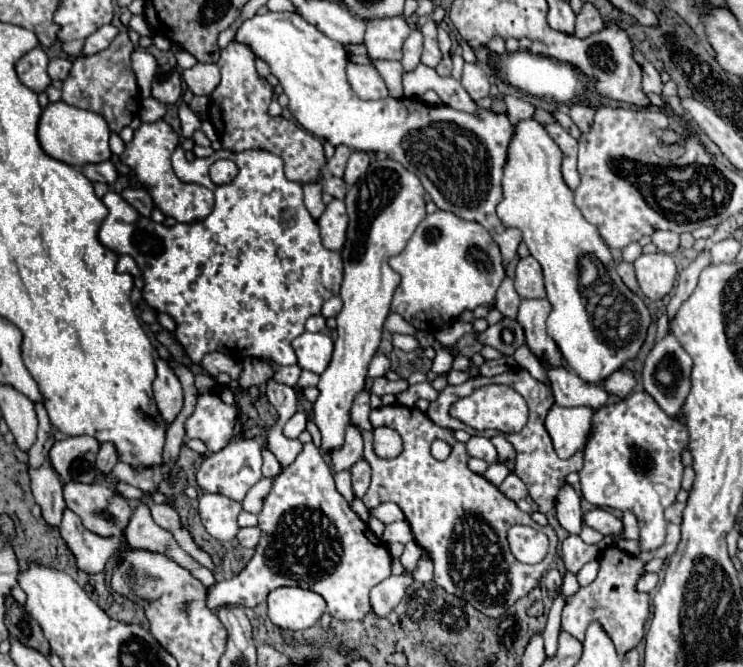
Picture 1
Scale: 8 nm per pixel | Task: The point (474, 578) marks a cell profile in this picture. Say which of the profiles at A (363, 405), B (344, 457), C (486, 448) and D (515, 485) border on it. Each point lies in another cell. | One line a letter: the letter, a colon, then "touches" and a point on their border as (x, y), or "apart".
A: touches (369, 420)
B: touches (363, 443)
C: touches (467, 450)
D: touches (505, 494)

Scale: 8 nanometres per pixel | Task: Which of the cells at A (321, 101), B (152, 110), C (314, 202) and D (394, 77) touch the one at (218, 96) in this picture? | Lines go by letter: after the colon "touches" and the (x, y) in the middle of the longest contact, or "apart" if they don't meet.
A: touches (308, 131)
B: apart
C: touches (312, 182)
D: apart

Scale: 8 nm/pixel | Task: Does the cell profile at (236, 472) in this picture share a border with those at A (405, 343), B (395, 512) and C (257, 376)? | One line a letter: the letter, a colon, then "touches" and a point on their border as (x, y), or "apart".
A: apart
B: apart
C: apart

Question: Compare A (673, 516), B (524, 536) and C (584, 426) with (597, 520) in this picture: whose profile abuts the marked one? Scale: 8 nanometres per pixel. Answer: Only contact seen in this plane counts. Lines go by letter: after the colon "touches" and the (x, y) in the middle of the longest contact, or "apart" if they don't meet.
A: apart
B: apart
C: apart

